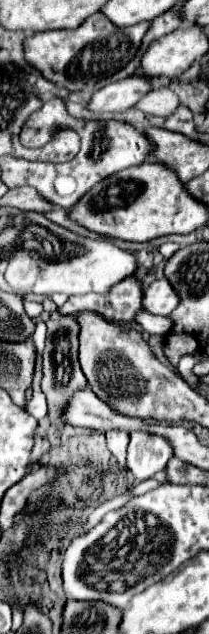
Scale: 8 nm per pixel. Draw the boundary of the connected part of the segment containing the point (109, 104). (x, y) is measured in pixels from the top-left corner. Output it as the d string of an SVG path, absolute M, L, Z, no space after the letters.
M132 75L96 91L88 103L88 109L98 113L126 111L126 109L132 109L150 89L152 89L152 77Z

